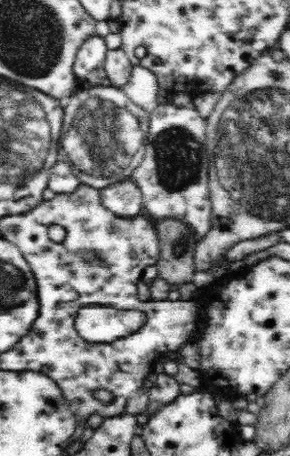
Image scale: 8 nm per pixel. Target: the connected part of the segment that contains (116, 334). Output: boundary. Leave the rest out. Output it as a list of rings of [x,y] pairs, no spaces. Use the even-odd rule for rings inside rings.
[[[93,305],[79,310],[78,334],[91,343],[109,343],[145,327],[148,316],[140,311],[117,311],[110,305]]]

